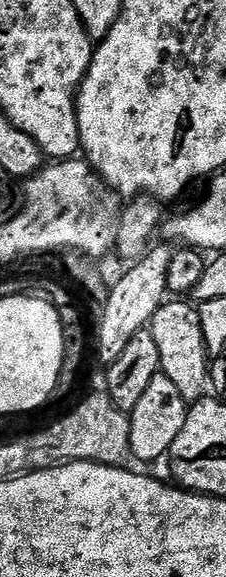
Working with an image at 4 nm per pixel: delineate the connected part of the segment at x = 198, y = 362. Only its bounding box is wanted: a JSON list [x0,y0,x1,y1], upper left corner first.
[149,299,209,403]

